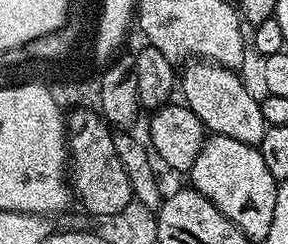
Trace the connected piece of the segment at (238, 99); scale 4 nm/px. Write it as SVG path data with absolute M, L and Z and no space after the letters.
M201 59L191 60L186 67L180 73L181 100L194 112L196 119L200 119L203 127L219 137L240 139L240 143L257 147L264 139L268 124L261 114L260 101L248 95L241 76L235 70Z

